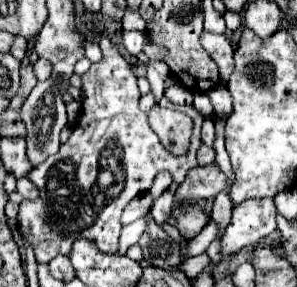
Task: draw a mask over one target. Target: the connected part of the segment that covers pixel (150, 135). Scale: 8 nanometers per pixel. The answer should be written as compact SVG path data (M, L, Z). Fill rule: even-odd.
M108 37L100 39L100 49L104 55L102 61L82 75L82 91L86 93L86 99L70 139L60 145L56 155L48 157L28 173L28 179L38 187L40 195L34 201L24 199L20 203L16 221L22 237L34 249L36 263L50 263L56 255L68 257L76 239L92 239L100 251L116 253L124 207L140 193L148 191L160 171L168 169L174 181L182 183L188 169L198 165L196 151L202 143L202 115L188 105L174 105L166 97L161 99L159 106L180 109L194 121L188 153L184 157L172 157L150 129L148 115L138 107L140 89L130 63Z

